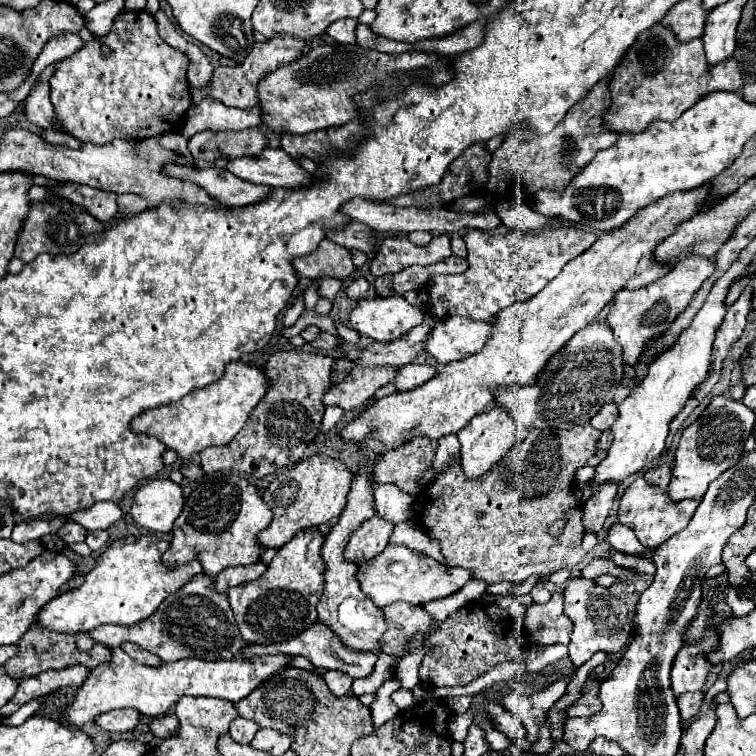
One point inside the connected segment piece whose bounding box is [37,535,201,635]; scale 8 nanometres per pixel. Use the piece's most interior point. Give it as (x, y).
(128, 582)

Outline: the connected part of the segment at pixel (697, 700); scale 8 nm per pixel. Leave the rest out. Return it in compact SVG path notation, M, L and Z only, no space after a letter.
M693 691L693 693L685 693L677 697L677 705L681 711L681 719L689 719L699 711L699 705L703 701L703 691Z

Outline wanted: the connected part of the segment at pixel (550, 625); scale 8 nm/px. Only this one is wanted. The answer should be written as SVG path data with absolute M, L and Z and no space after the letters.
M553 593L547 603L531 603L525 625L537 643L537 651L545 651L557 643L567 645L573 633L573 623L563 615L561 593Z

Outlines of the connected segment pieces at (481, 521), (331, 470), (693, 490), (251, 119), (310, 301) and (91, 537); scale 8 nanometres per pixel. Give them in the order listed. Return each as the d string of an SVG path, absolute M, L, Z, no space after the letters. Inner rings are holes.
M589 423L575 425L569 431L549 427L531 429L527 439L515 443L513 449L501 457L501 463L497 463L489 475L481 475L481 479L465 479L461 471L461 457L455 457L451 465L439 471L439 477L417 497L417 507L423 511L423 531L439 543L441 555L449 567L471 569L473 577L485 579L487 583L519 583L529 575L551 575L563 567L577 565L585 557L585 551L581 549L585 529L581 523L583 507L577 507L577 489L573 489L573 485L577 485L575 473L597 451L599 437L601 431ZM561 515L569 515L569 519L565 521L561 535L553 539L549 535L549 527L561 519Z
M313 455L297 463L295 467L281 471L263 493L263 501L273 511L273 521L269 523L267 529L263 529L257 535L257 543L265 549L283 547L299 531L317 527L321 523L331 521L333 517L339 517L347 503L351 479L353 479L353 473L347 467L343 467L341 461L331 459L327 455Z
M713 397L703 415L681 433L681 441L675 451L675 465L671 469L671 483L669 483L671 501L701 499L709 483L741 459L745 441L753 431L753 423L755 413L741 401L727 397Z
M207 97L197 107L189 107L187 117L183 121L181 133L189 139L199 131L243 131L247 127L259 125L259 107L237 109L225 107L221 101Z
M313 281L313 285L305 291L305 311L311 311L315 309L317 301L319 301L319 295L317 295L317 287L319 287L319 281Z
M89 531L89 533L87 533L87 539L85 539L85 543L89 545L89 549L91 549L91 551L101 549L107 541L109 541L107 531Z

